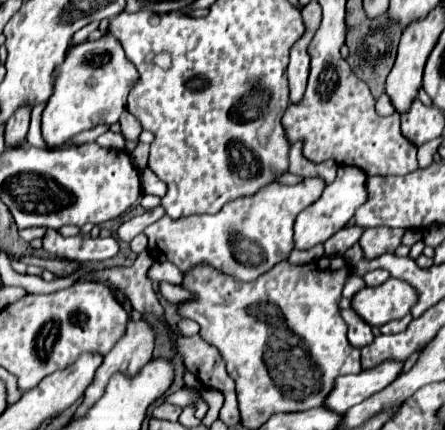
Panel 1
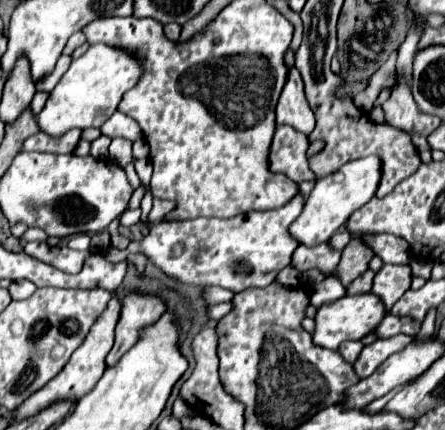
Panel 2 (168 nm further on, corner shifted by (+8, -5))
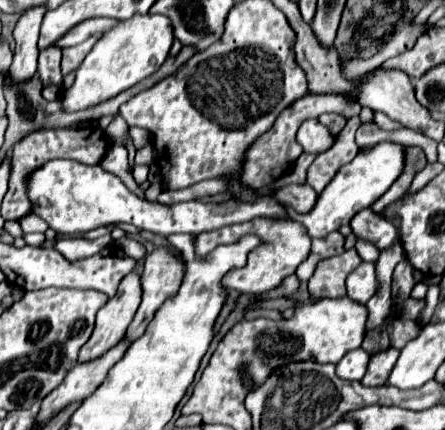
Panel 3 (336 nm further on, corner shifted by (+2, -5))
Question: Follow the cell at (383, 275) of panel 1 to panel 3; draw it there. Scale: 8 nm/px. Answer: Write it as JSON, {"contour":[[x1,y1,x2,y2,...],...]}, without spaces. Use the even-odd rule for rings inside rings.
{"contour":[[362,262,346,280,348,286,348,298,366,304,370,296,374,296,378,282,376,282,376,272,374,272,374,264]]}

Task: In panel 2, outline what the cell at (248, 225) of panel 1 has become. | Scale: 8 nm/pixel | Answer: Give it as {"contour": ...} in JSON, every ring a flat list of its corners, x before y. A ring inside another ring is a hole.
{"contour":[[296,196,296,200,290,200,278,210,246,212,228,220,162,220,152,224,148,236,140,242,130,242,126,250,146,254,168,276,188,284,220,286,232,292,264,288,290,264,300,244,290,236,288,226,300,216,302,204,302,196]]}

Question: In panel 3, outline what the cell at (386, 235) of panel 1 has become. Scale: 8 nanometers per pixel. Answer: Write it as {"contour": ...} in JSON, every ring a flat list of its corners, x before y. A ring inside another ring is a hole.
{"contour":[[356,248,346,250,340,256,326,258,318,264,312,278,308,280,310,296,314,298,340,298,346,294,346,276,358,268,362,258,358,256]]}

